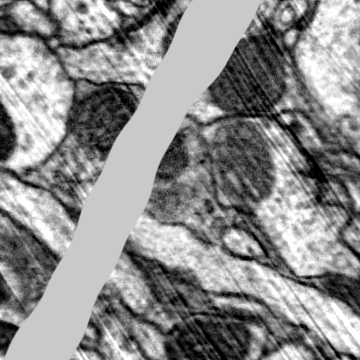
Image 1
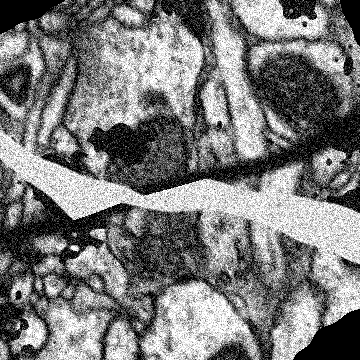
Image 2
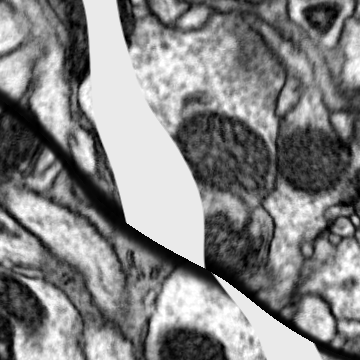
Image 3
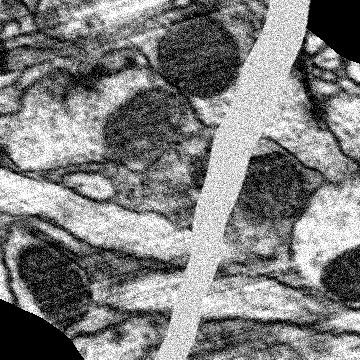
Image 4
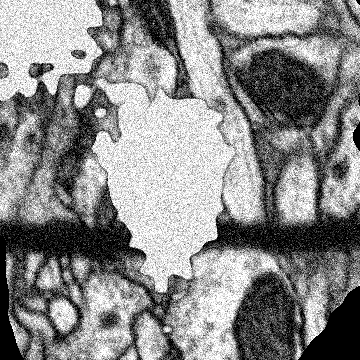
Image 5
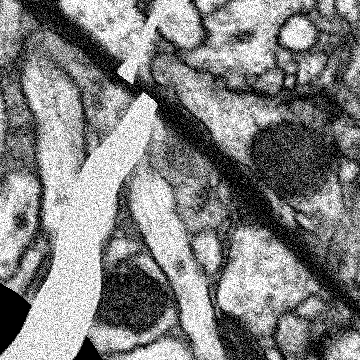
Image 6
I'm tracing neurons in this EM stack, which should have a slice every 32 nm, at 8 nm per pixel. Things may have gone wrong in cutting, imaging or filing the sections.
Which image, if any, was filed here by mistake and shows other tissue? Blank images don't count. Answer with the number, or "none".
none

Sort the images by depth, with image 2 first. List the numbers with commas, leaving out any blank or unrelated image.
2, 3, 6, 5, 4, 1

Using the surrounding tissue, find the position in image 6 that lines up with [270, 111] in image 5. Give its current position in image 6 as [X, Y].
[133, 272]

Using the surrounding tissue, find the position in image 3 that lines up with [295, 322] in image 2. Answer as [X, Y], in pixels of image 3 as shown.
[106, 347]

